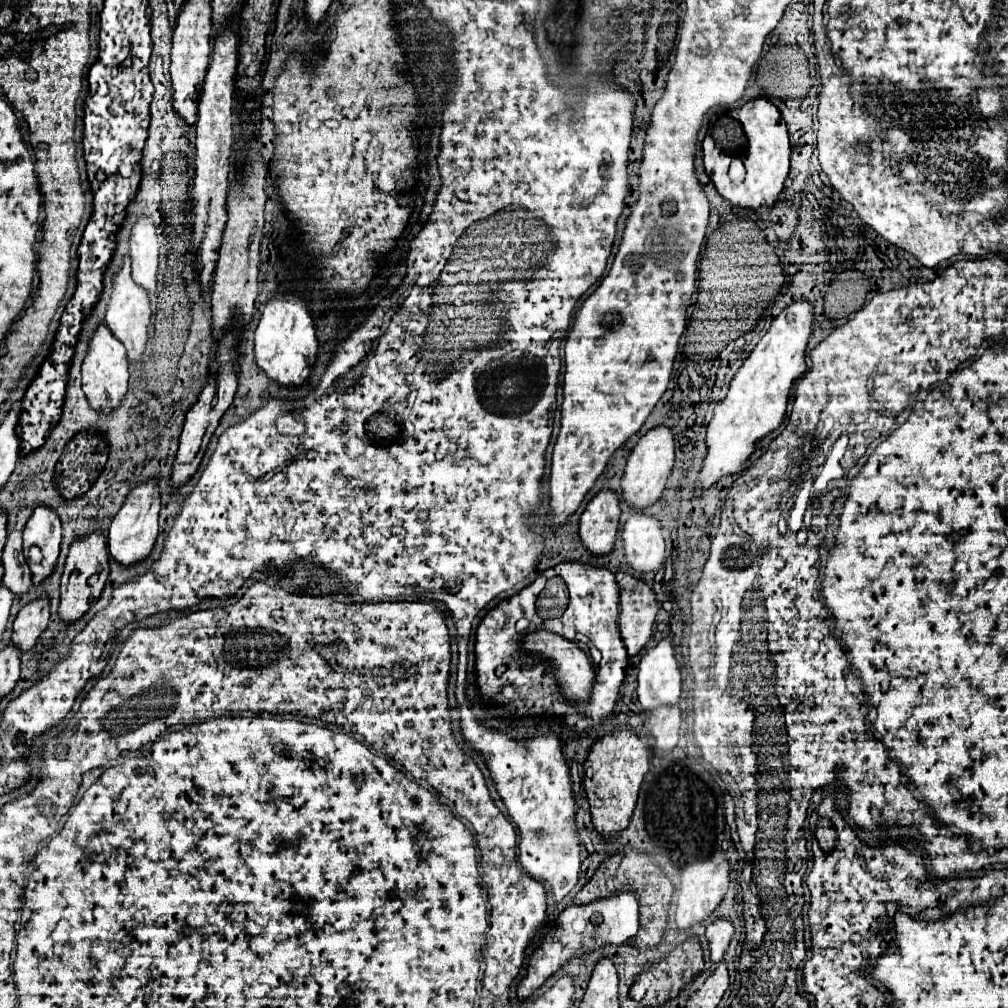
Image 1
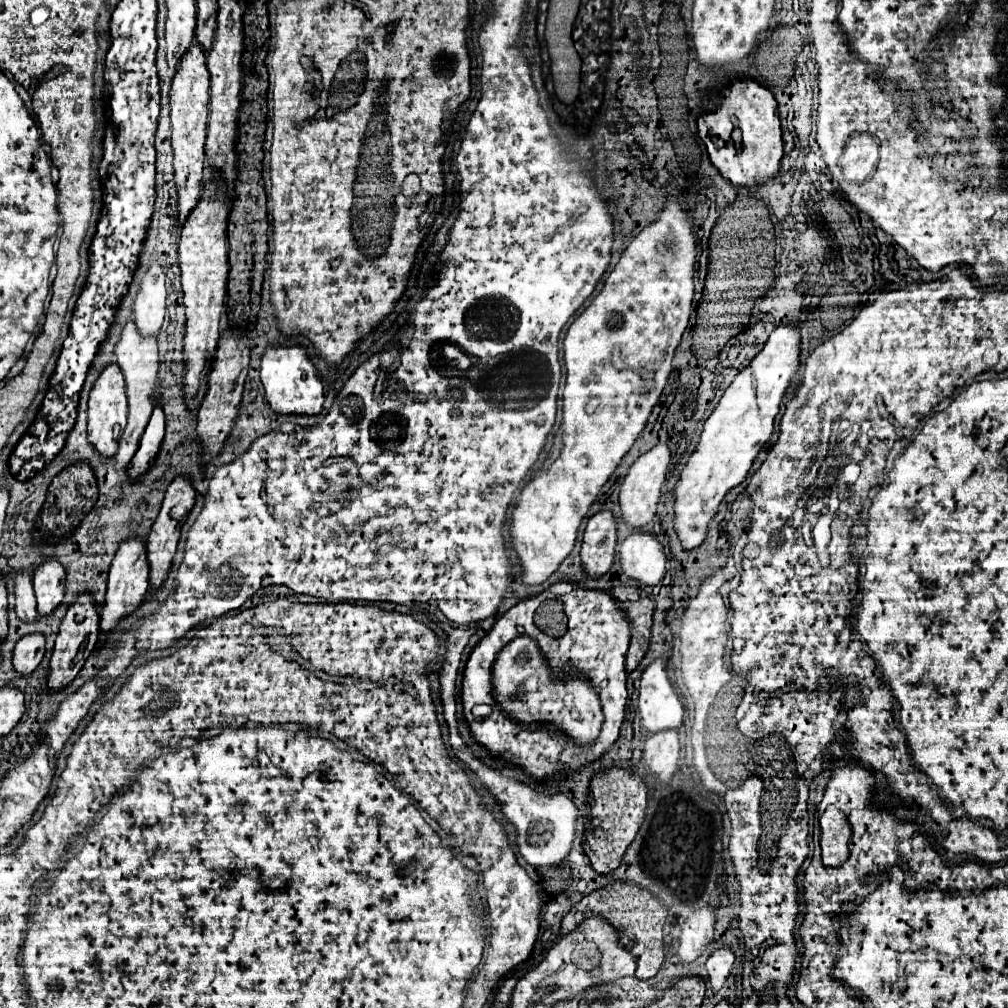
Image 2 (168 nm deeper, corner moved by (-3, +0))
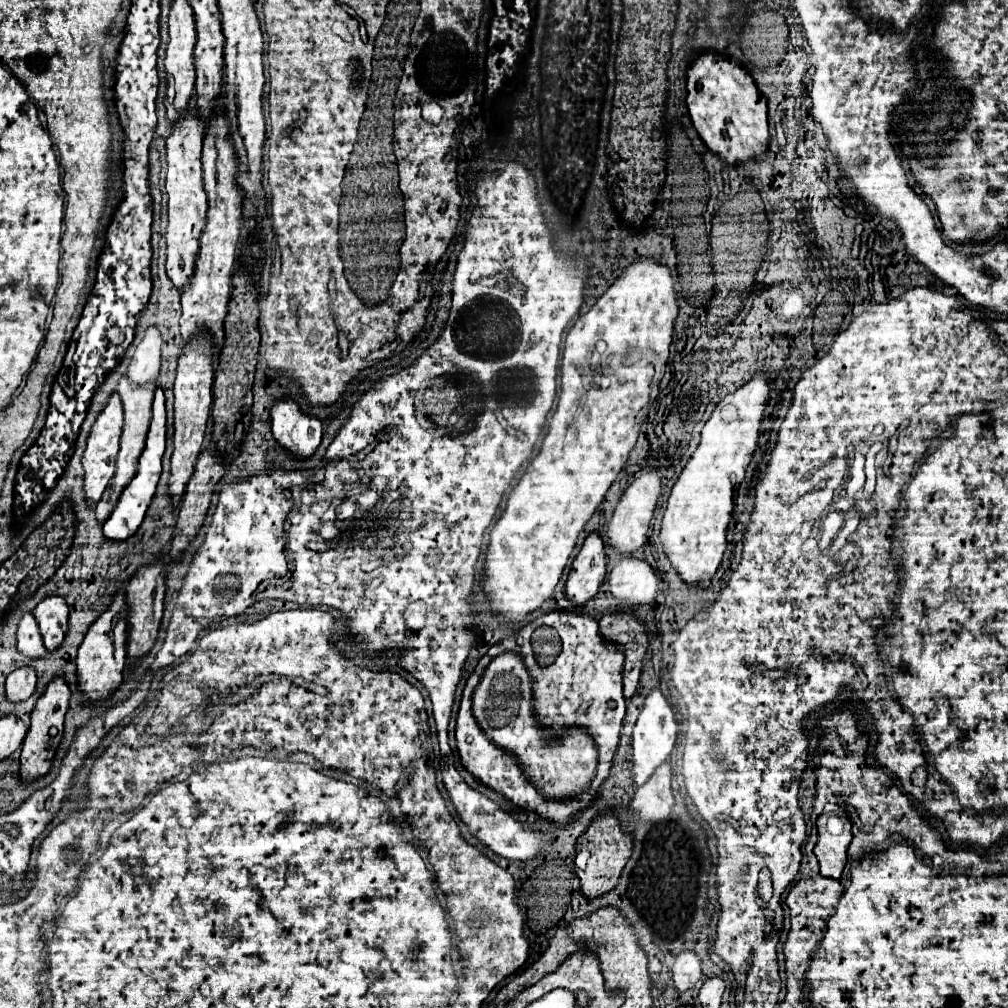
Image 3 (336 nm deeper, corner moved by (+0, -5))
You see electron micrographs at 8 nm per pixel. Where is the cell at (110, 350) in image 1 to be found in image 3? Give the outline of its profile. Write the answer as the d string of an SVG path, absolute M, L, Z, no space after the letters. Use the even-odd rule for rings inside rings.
M112 392L112 396L104 404L104 408L100 410L100 414L92 426L92 432L88 436L86 450L82 456L82 464L84 464L84 472L86 472L84 474L84 490L88 496L88 502L100 500L100 494L104 494L104 488L108 486L108 482L114 474L114 460L118 454L120 434L122 434L122 406L120 406L120 396L116 392Z

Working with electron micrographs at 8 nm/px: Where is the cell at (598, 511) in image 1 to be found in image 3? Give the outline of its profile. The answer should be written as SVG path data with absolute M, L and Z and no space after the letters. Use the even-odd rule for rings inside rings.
M592 532L586 536L582 550L572 562L570 576L566 580L566 596L574 606L586 604L600 590L606 578L606 550L600 534Z

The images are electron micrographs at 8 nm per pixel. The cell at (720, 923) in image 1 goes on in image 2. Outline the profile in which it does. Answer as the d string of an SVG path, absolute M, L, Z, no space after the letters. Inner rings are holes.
M727 947L717 949L717 951L707 959L705 967L707 967L707 977L709 977L709 983L711 983L711 987L713 987L713 993L717 993L717 991L723 987L729 971L731 971L733 961L735 961L735 957L733 957L731 949L727 949Z

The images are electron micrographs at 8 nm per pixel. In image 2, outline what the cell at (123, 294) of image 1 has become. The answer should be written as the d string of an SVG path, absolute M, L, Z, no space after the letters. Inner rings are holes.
M129 321L123 329L123 335L121 335L121 341L117 345L117 365L121 367L121 373L123 373L123 379L125 379L125 389L127 389L127 401L129 401L129 421L127 421L127 427L119 439L119 451L115 455L115 463L117 467L115 469L125 469L129 465L129 461L133 459L137 447L139 447L139 441L141 441L141 435L149 423L149 417L151 417L151 411L153 411L153 391L155 391L155 385L157 385L157 371L159 371L159 355L157 355L157 341L155 337L141 337L135 323Z

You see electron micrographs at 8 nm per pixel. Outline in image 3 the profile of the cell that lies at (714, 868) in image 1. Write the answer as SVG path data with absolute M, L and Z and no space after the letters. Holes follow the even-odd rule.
M684 950L676 956L676 962L672 966L672 980L678 992L684 992L692 988L702 976L702 962L700 956L692 950Z

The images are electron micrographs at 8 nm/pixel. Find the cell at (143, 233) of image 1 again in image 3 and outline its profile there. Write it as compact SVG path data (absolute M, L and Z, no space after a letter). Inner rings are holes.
M152 324L152 326L146 328L146 334L144 334L142 342L138 344L138 350L134 352L130 368L128 368L128 376L136 384L144 384L148 380L156 380L158 378L158 370L160 370L160 346L162 346L160 332Z

